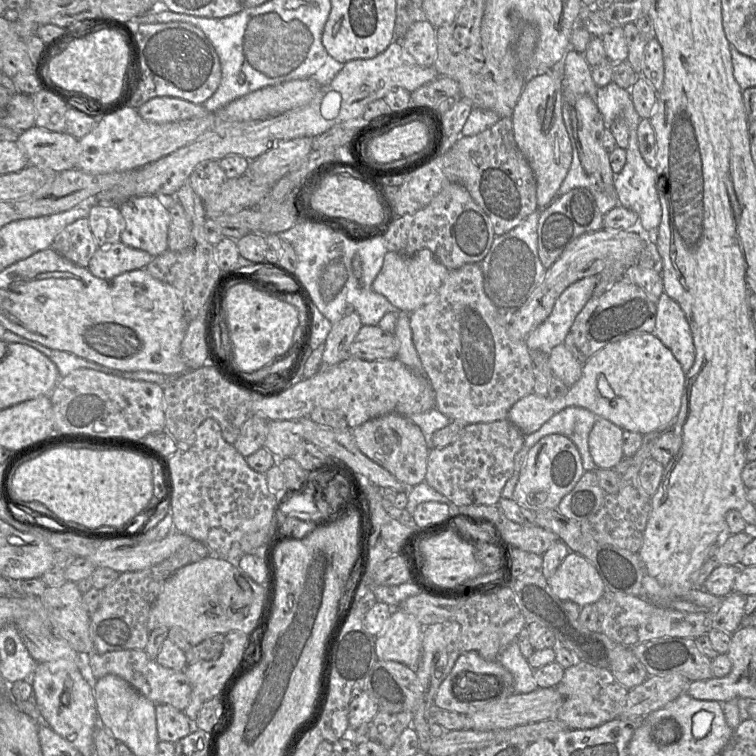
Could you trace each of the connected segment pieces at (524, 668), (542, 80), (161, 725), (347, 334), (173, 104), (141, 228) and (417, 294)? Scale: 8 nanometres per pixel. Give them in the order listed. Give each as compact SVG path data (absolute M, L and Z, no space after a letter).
M516 640L502 650L498 662L512 674L514 694L527 694L538 688L534 669L522 655Z
M563 62L550 71L530 75L511 116L514 139L533 170L539 209L547 207L558 196L573 159L572 144L563 120Z
M155 704L155 713L159 741L176 743L194 730L185 713L171 705Z
M355 311L344 315L338 322L334 323L326 341L323 351L323 363L325 366L333 366L349 357L349 349L362 322L359 314Z
M168 96L154 97L137 111L144 120L154 123L176 122L209 114L203 105Z
M141 195L121 203L125 220L120 241L155 257L168 250L170 212L166 200L154 195Z
M427 248L414 255L387 251L382 268L373 281L372 289L386 297L393 309L411 313L435 297L448 272L449 270Z

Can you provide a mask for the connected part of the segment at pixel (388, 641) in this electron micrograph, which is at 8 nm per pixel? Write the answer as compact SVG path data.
M392 609L384 630L375 636L378 660L396 661L415 670L421 656L422 624L411 614Z

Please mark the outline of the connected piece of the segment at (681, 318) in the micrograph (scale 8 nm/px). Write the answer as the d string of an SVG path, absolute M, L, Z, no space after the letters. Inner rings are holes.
M665 292L656 304L654 334L671 350L687 374L696 356L691 328L679 304Z

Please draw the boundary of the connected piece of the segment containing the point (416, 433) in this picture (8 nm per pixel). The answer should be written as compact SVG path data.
M388 413L356 426L352 430L355 442L361 452L379 464L409 490L425 480L429 449L423 432L408 417L398 413Z

